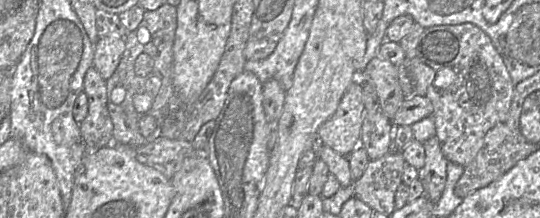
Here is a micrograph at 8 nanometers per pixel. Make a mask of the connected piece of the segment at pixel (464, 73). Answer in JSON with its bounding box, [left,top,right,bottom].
[417,24,515,167]

